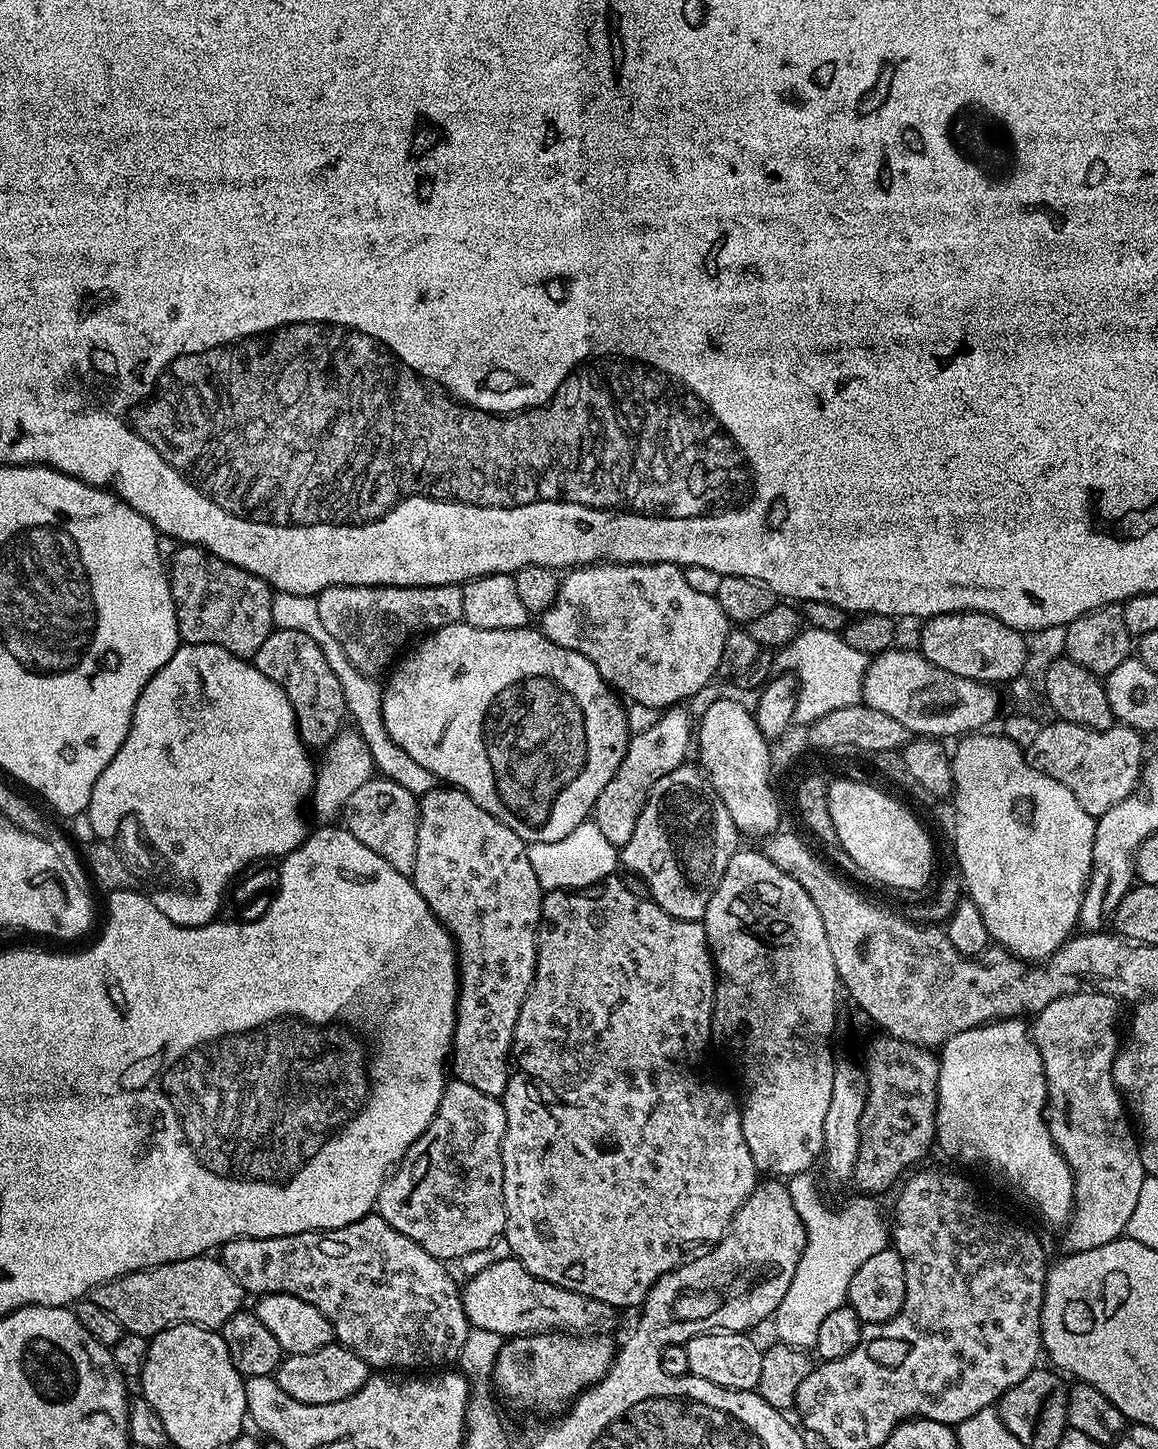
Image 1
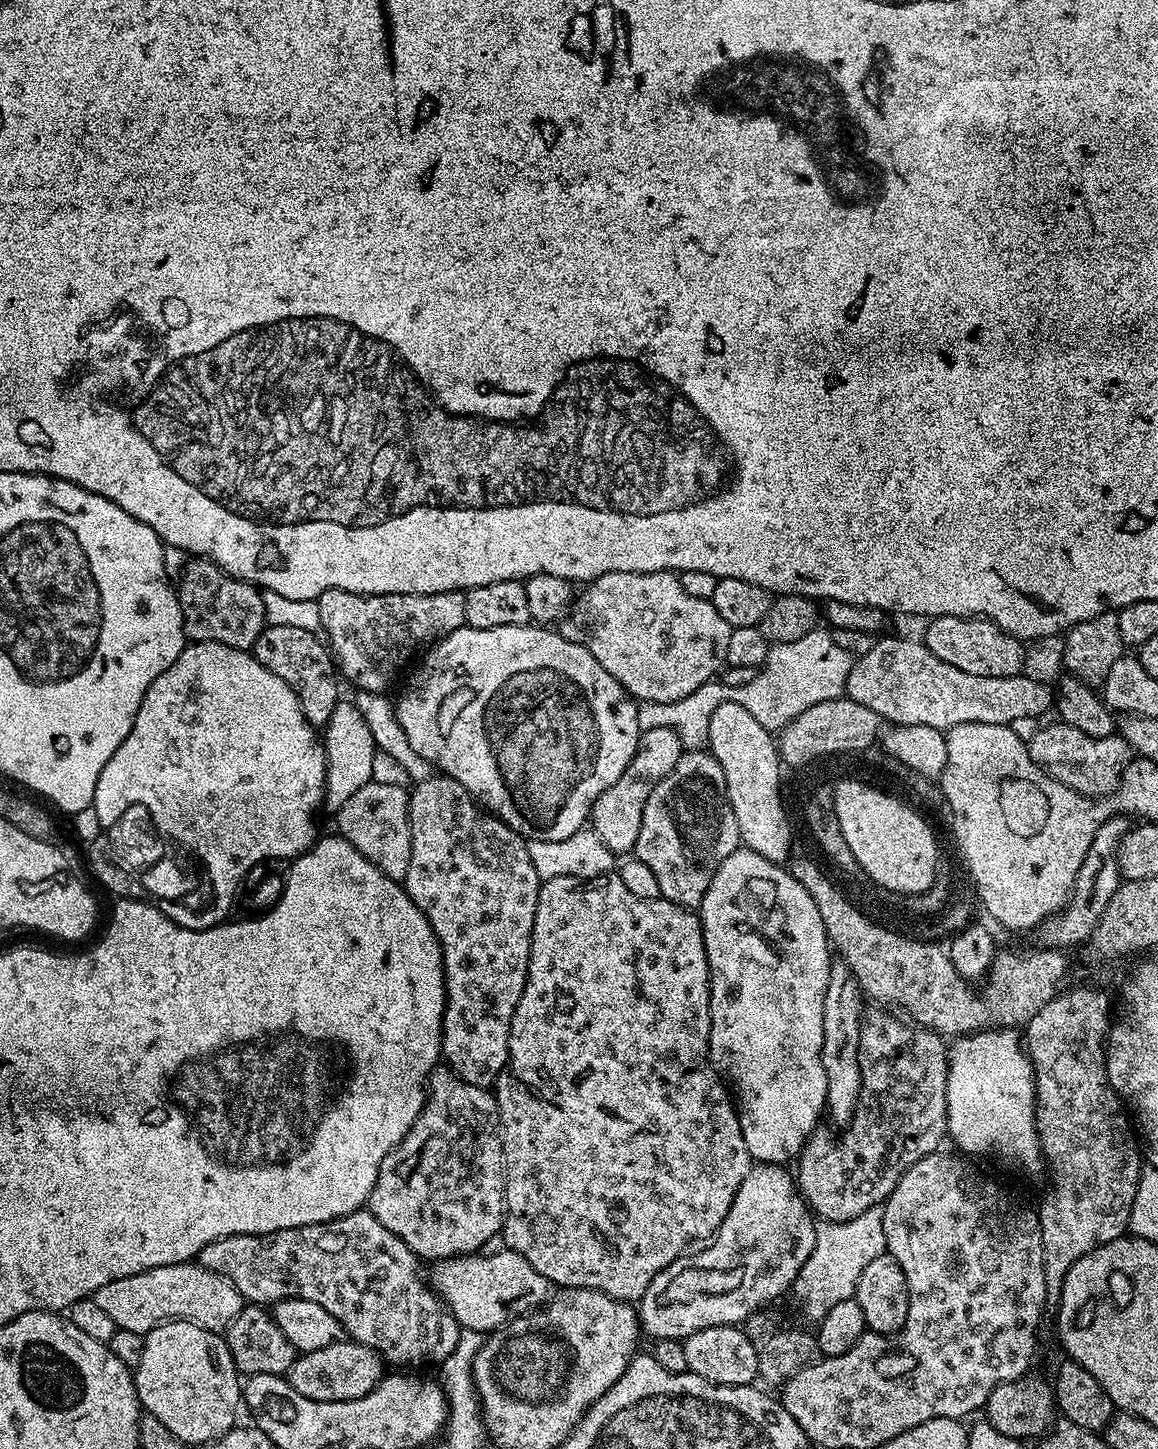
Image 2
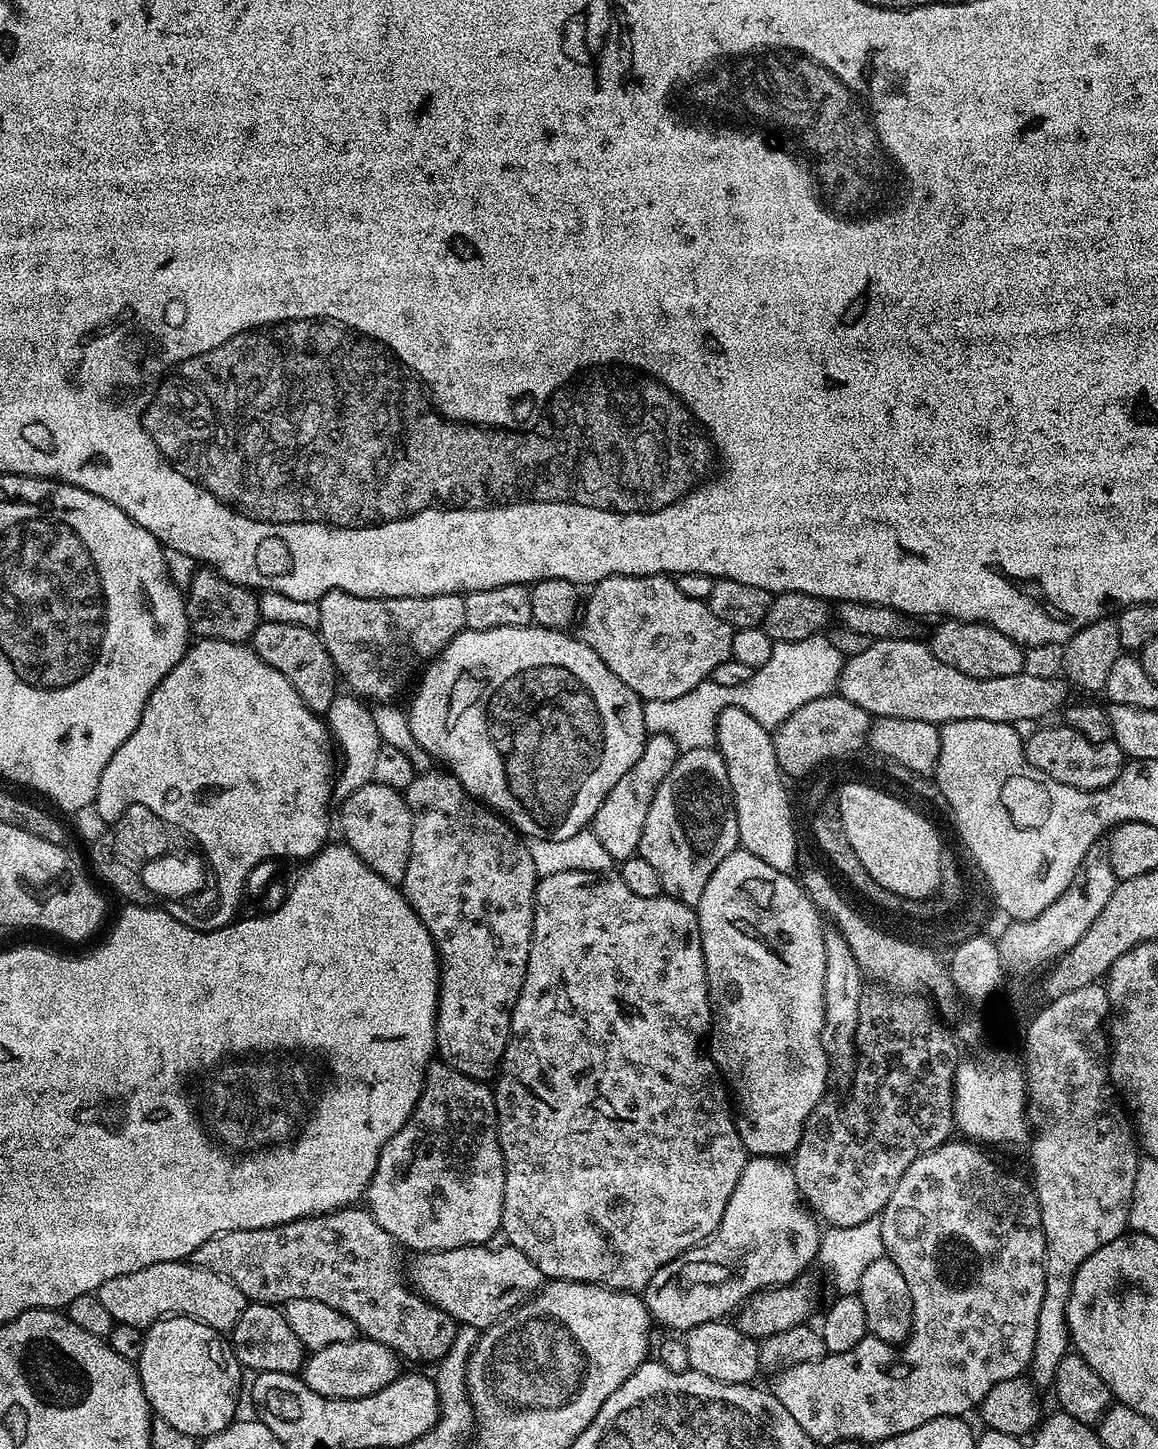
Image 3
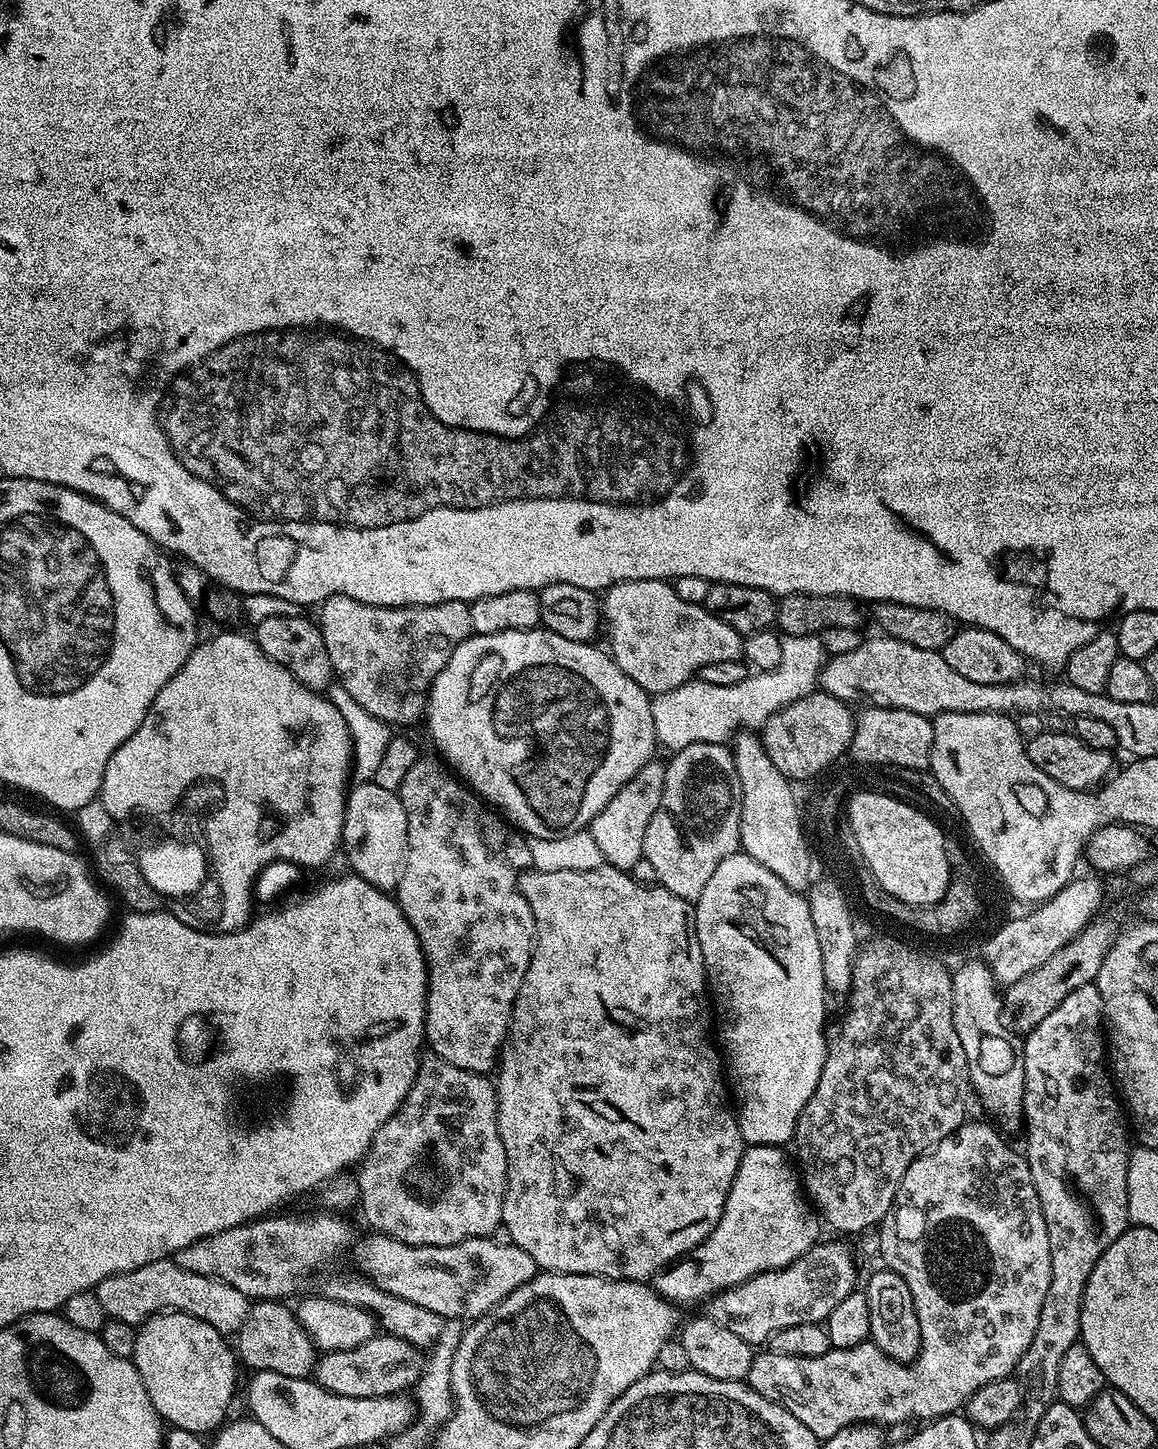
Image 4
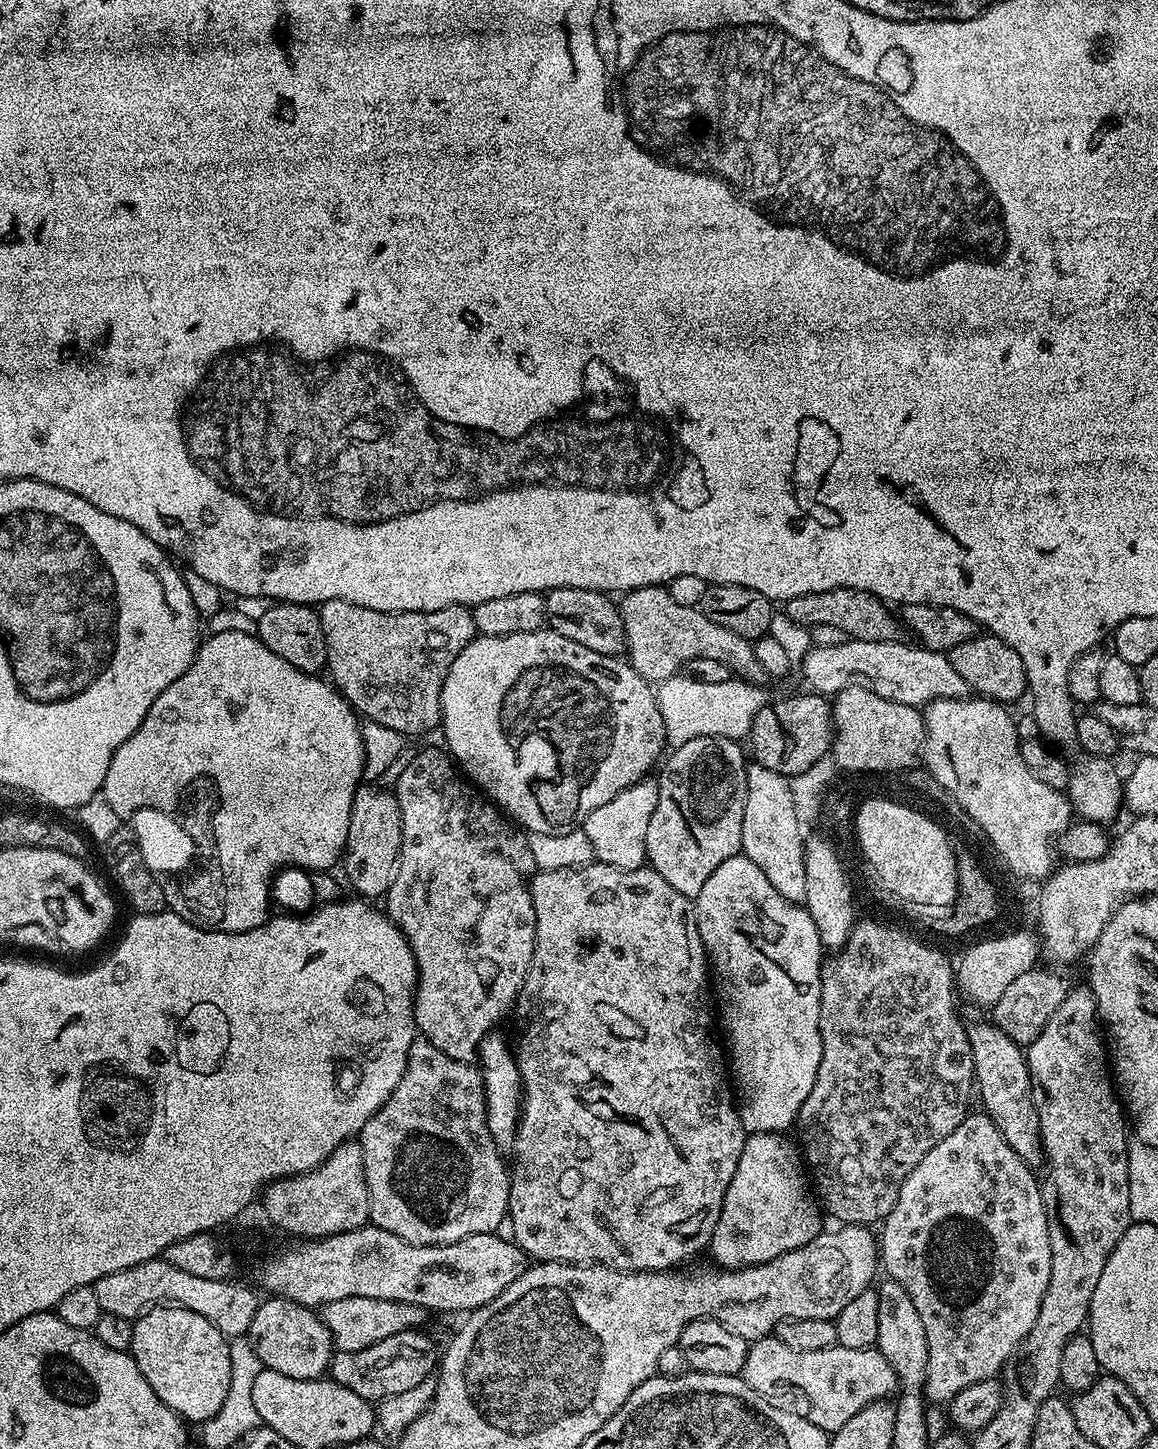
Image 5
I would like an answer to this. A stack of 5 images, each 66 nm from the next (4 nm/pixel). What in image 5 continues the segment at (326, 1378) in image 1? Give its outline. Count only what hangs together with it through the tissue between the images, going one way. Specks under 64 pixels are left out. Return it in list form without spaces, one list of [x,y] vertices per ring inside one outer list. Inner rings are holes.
[[[420,1330],[403,1332],[382,1338],[382,1342],[366,1346],[366,1350],[336,1352],[330,1365],[331,1379],[369,1402],[379,1402],[394,1394],[406,1394],[406,1390],[414,1390],[414,1386],[429,1379],[438,1364],[438,1348],[436,1352],[431,1338],[424,1334]]]

